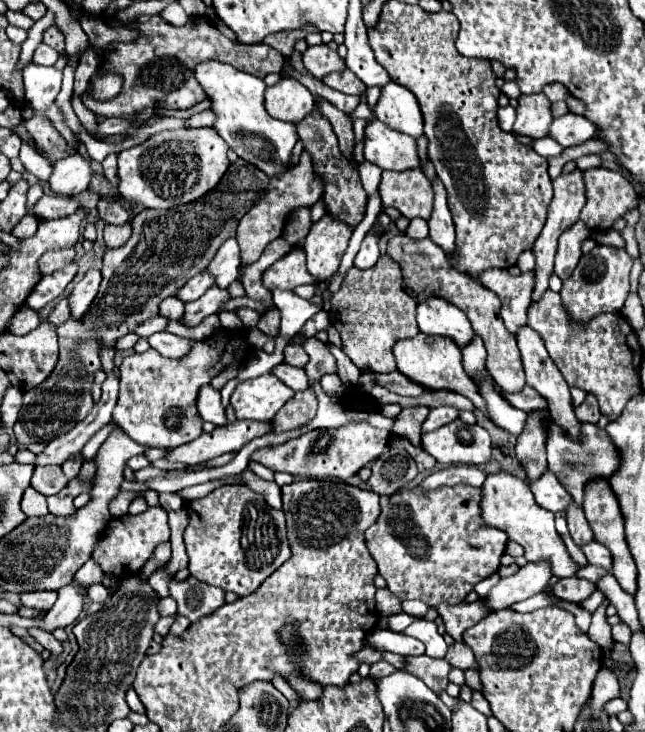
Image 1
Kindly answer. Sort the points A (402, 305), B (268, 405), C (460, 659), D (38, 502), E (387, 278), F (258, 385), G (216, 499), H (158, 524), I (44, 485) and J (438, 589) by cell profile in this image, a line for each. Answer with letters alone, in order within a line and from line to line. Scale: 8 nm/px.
A E
B F
C
D
G
H
I
J

